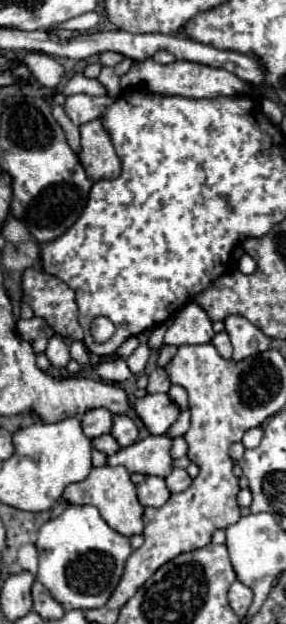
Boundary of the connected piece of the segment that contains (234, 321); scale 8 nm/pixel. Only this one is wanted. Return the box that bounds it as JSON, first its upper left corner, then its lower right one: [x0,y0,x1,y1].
[224,313,270,361]

